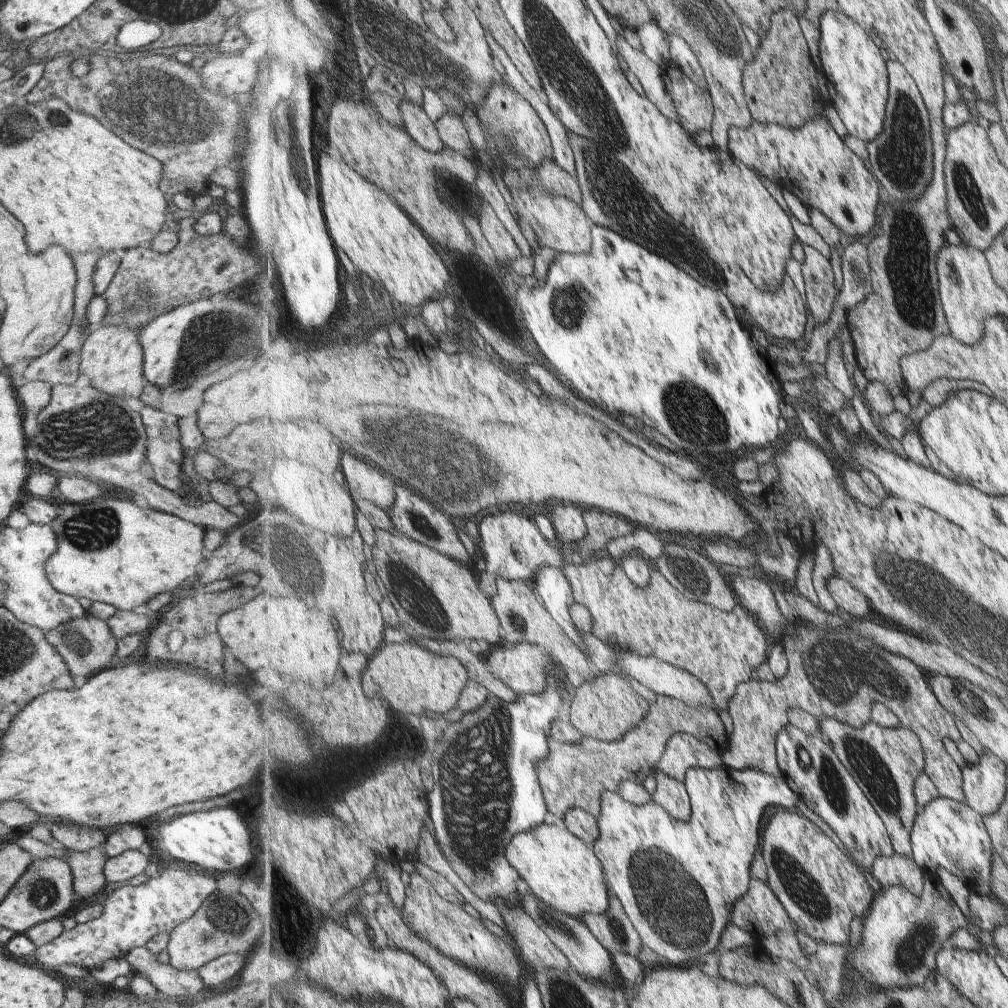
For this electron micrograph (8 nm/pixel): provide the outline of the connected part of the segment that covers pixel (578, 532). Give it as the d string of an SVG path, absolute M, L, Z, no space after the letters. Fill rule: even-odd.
M553 504L551 524L554 534L562 543L573 544L582 541L588 534L588 524L583 512L573 504Z

